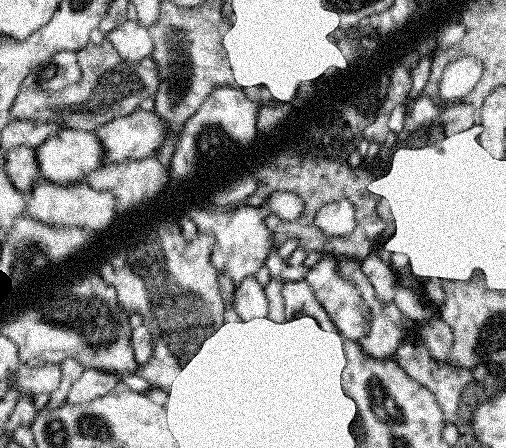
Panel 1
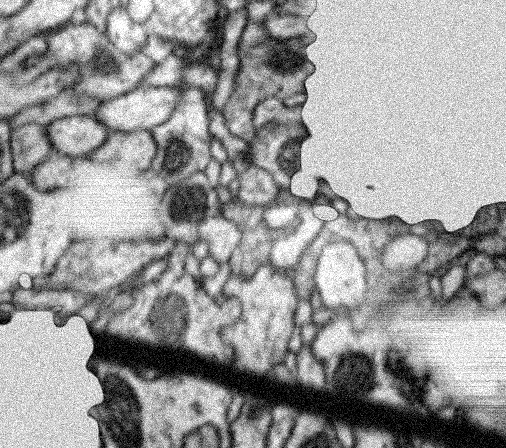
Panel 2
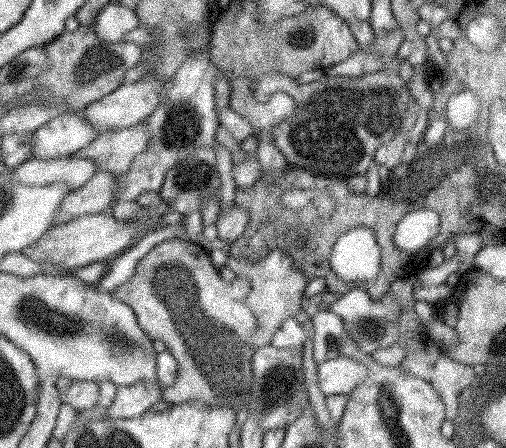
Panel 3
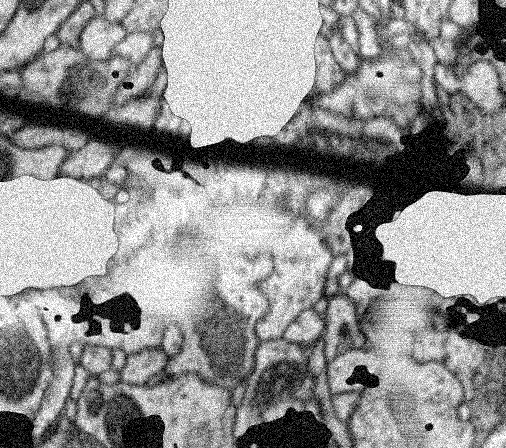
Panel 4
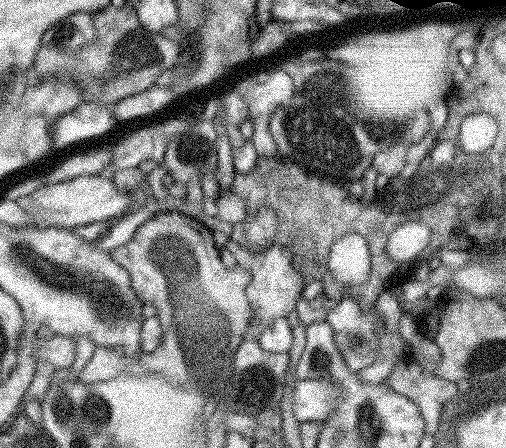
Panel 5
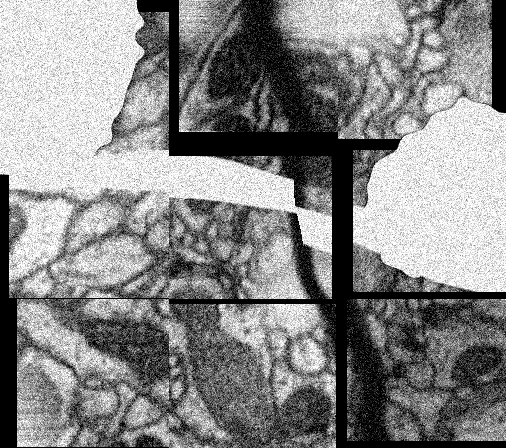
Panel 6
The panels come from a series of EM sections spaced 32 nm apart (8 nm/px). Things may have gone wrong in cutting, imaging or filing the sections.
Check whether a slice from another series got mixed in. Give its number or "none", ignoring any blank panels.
none

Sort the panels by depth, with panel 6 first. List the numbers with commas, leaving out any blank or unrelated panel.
6, 1, 5, 3, 4, 2

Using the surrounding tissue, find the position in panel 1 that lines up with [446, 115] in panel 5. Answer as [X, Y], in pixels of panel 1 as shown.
[429, 68]

